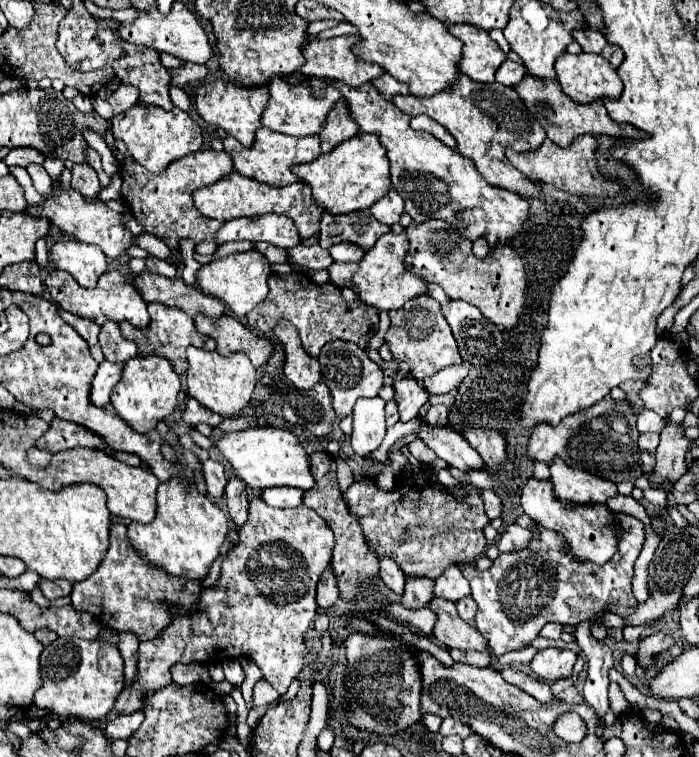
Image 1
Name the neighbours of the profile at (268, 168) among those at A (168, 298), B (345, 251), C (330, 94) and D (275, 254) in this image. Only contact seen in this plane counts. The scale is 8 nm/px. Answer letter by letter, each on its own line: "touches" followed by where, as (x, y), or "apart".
A: apart
B: apart
C: touches (289, 134)
D: apart

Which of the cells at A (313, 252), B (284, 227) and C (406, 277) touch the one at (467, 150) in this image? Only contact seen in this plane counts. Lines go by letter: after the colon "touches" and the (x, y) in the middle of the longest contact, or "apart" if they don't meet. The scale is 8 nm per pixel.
A: apart
B: apart
C: apart

